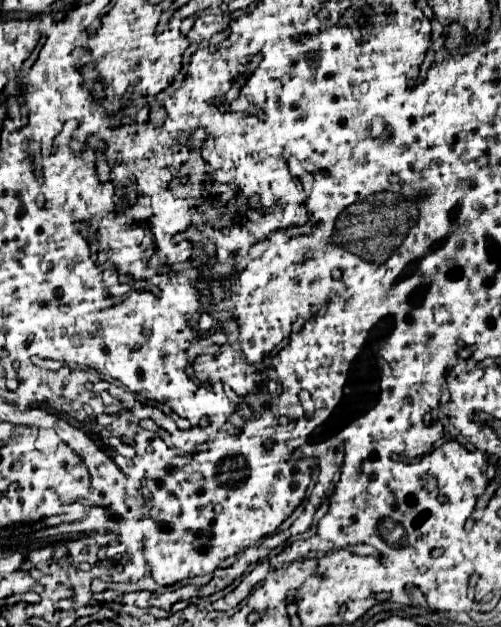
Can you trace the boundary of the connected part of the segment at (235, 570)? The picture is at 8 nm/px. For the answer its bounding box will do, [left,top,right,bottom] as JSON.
[201,560,248,597]

